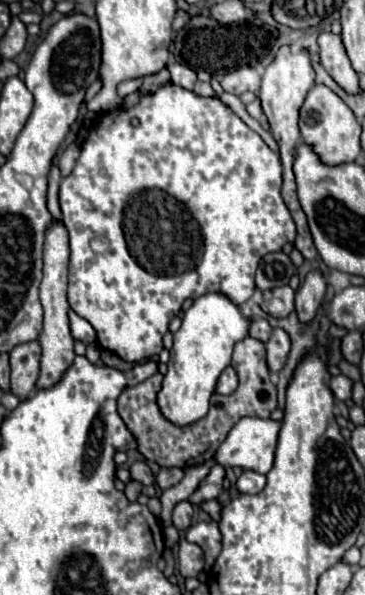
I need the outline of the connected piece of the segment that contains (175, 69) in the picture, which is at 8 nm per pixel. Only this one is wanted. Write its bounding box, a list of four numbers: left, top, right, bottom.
[167,63,197,89]

